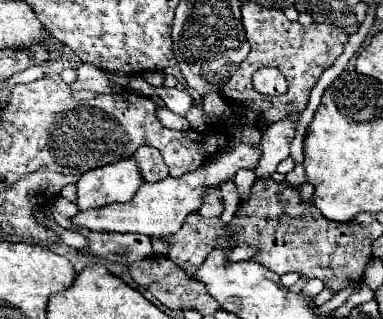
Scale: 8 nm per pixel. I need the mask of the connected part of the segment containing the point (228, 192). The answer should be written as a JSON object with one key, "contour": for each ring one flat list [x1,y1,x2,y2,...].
{"contour":[[229,181,227,185,223,183,221,185,221,193,223,193,223,199,225,199,225,211,221,215,221,221,225,225,231,225,233,217,235,217,235,211,239,207,239,195,237,195,237,189,235,189,235,183]]}

